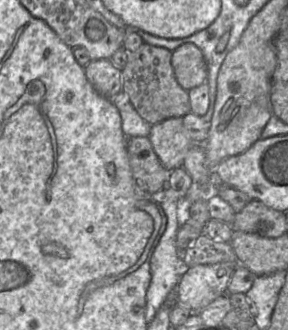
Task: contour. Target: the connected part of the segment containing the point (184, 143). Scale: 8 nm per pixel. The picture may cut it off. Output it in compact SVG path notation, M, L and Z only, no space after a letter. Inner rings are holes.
M183 117L166 119L152 125L148 138L160 162L169 171L183 166L185 156L193 145L202 145L193 143L193 141L186 135L183 127Z

